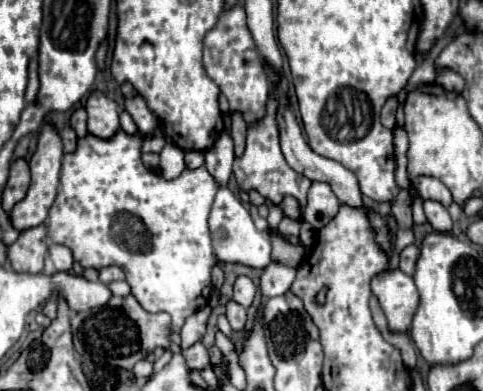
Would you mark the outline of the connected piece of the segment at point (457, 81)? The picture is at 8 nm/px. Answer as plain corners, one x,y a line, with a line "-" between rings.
439,70
437,84
441,84
445,90
455,90
455,92
463,92
465,88
465,80
457,72
451,72
451,70

